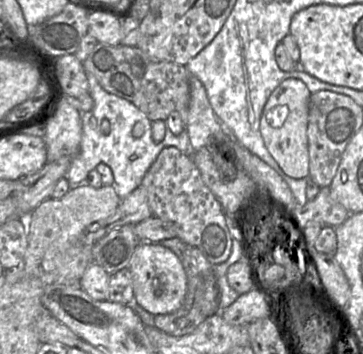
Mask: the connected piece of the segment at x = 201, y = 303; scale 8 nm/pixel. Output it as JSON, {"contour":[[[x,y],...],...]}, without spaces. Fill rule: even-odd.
{"contour":[[[177,237],[164,239],[159,244],[174,252],[181,261],[187,276],[187,291],[184,301],[178,310],[169,314],[154,316],[154,326],[171,336],[180,337],[193,332],[206,318],[217,312],[219,288],[214,275],[214,266],[199,249],[183,242]]]}

